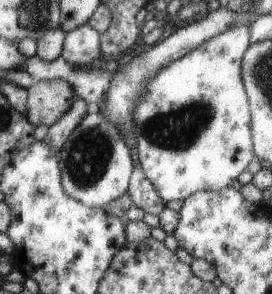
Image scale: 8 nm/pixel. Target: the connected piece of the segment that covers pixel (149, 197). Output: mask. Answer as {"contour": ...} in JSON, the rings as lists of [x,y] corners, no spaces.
{"contour":[[[138,161],[133,164],[128,195],[130,195],[130,199],[136,207],[150,215],[159,216],[166,207],[166,202],[160,197],[158,190],[152,183],[146,179],[144,170]]]}

